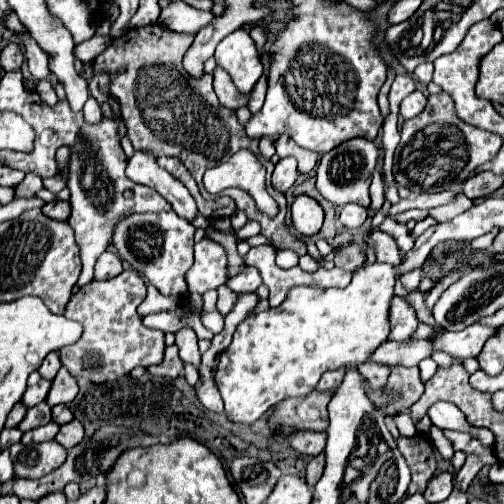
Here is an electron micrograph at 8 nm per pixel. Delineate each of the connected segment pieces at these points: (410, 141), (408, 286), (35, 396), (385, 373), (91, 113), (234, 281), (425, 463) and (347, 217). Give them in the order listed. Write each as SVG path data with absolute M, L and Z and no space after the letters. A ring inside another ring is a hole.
M441 92L427 98L423 112L401 126L401 142L395 150L393 174L399 186L415 194L459 190L463 180L485 162L493 160L501 148L501 136L465 124L455 116L453 100Z
M417 268L415 272L407 272L407 274L401 278L401 284L403 284L403 288L405 288L407 292L415 292L415 290L419 290L421 278L423 278L423 274L421 274L421 270Z
M33 372L33 374L29 376L29 380L27 380L27 390L25 390L21 402L23 402L27 408L35 406L35 404L39 404L39 402L45 400L49 388L51 388L51 382L45 380L45 378L41 378L39 372Z
M365 362L365 364L359 364L357 366L361 376L365 376L367 380L367 386L373 388L373 390L381 390L385 388L387 384L387 378L389 378L389 368L383 366L383 364L375 364L375 362Z
M89 95L88 100L85 102L83 118L85 118L89 124L99 124L99 120L103 118L103 116L101 116L101 110L99 110L99 104L97 104L97 100L91 95Z
M245 268L241 274L229 278L227 286L237 294L239 292L255 292L261 286L261 274L257 272L257 268Z
M417 434L413 438L401 436L397 438L397 448L405 456L413 476L407 494L411 496L415 492L425 492L425 486L437 468L437 454L435 454L437 450L431 446L431 440L423 434Z
M347 204L347 206L343 206L341 216L339 216L341 226L347 228L347 230L359 228L365 222L365 218L367 218L367 208L363 208L359 204Z

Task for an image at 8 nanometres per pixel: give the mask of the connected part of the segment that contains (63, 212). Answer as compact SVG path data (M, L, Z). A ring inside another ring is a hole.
M55 200L43 206L43 214L53 220L67 220L71 216L71 204L63 200Z

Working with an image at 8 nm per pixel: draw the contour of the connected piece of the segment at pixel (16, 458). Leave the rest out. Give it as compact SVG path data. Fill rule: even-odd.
M55 440L29 444L29 446L19 442L19 444L13 444L9 452L13 460L15 478L27 478L27 480L43 478L45 474L59 468L67 458L67 450Z

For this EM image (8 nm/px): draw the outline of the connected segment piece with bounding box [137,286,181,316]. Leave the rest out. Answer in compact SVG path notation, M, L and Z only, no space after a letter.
M147 286L147 298L139 306L139 316L147 316L151 312L173 312L181 306L179 298L163 296L155 286Z

